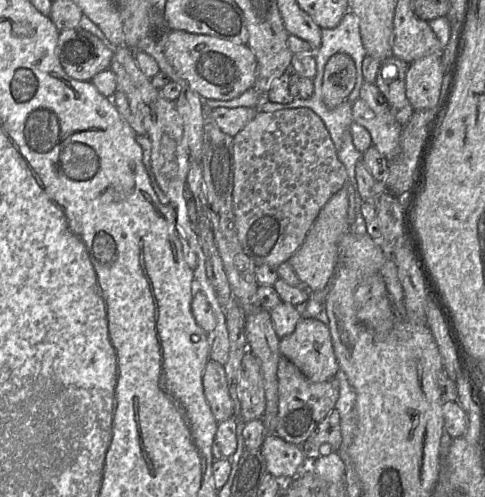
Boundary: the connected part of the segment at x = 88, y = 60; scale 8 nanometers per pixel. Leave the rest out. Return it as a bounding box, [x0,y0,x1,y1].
[56,26,115,81]

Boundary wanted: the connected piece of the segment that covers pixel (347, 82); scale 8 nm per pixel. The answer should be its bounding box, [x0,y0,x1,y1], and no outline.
[322,53,356,108]

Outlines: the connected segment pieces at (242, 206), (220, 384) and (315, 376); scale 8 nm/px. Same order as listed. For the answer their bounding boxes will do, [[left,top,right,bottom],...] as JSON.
[[233,107,348,267],[203,359,233,422],[279,318,340,383]]

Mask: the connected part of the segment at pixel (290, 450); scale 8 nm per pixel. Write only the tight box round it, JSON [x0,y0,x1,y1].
[260,433,306,481]

